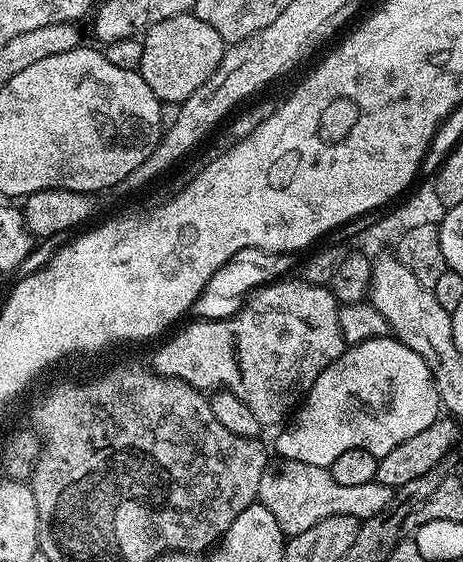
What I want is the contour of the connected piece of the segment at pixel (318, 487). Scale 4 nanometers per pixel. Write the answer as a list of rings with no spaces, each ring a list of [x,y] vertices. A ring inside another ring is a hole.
[[[290,459],[280,465],[282,467],[274,475],[267,473],[261,478],[257,498],[264,507],[271,509],[275,521],[279,521],[279,529],[287,537],[311,529],[311,525],[323,521],[323,517],[346,515],[359,520],[370,519],[393,499],[394,488],[376,481],[367,485],[339,485],[326,468]]]

